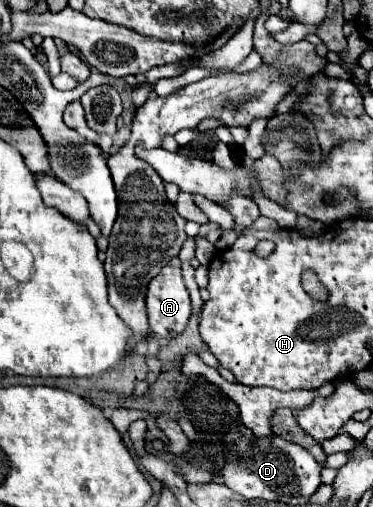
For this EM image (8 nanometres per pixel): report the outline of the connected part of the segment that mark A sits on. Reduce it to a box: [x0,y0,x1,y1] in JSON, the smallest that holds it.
[146,265,192,339]

